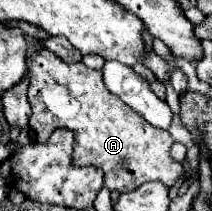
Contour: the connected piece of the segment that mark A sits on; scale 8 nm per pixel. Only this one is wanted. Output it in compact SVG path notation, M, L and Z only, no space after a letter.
M40 49L30 57L28 77L28 103L32 107L30 129L36 141L48 141L50 133L58 127L74 131L76 147L72 163L100 167L104 171L104 185L110 191L128 193L148 181L174 187L184 175L182 163L170 157L170 147L174 143L170 133L156 129L132 107L112 95L102 81L102 71L88 69L84 63L68 65L50 51Z

